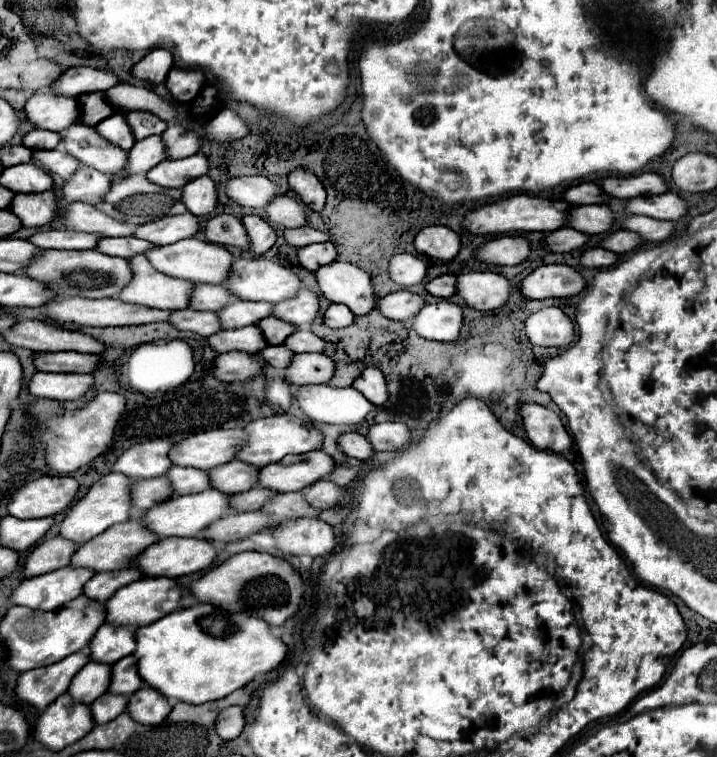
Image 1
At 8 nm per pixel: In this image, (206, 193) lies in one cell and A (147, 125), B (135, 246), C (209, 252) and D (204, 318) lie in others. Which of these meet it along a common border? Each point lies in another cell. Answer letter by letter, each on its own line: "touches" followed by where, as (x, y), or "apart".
A: apart
B: apart
C: apart
D: apart

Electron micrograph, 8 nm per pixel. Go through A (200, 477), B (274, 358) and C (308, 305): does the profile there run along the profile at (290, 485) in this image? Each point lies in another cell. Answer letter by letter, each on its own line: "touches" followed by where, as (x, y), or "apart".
A: apart
B: apart
C: apart

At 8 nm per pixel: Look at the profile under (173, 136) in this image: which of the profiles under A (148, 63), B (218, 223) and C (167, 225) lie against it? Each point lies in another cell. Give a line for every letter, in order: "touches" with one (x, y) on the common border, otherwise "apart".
A: apart
B: apart
C: apart

